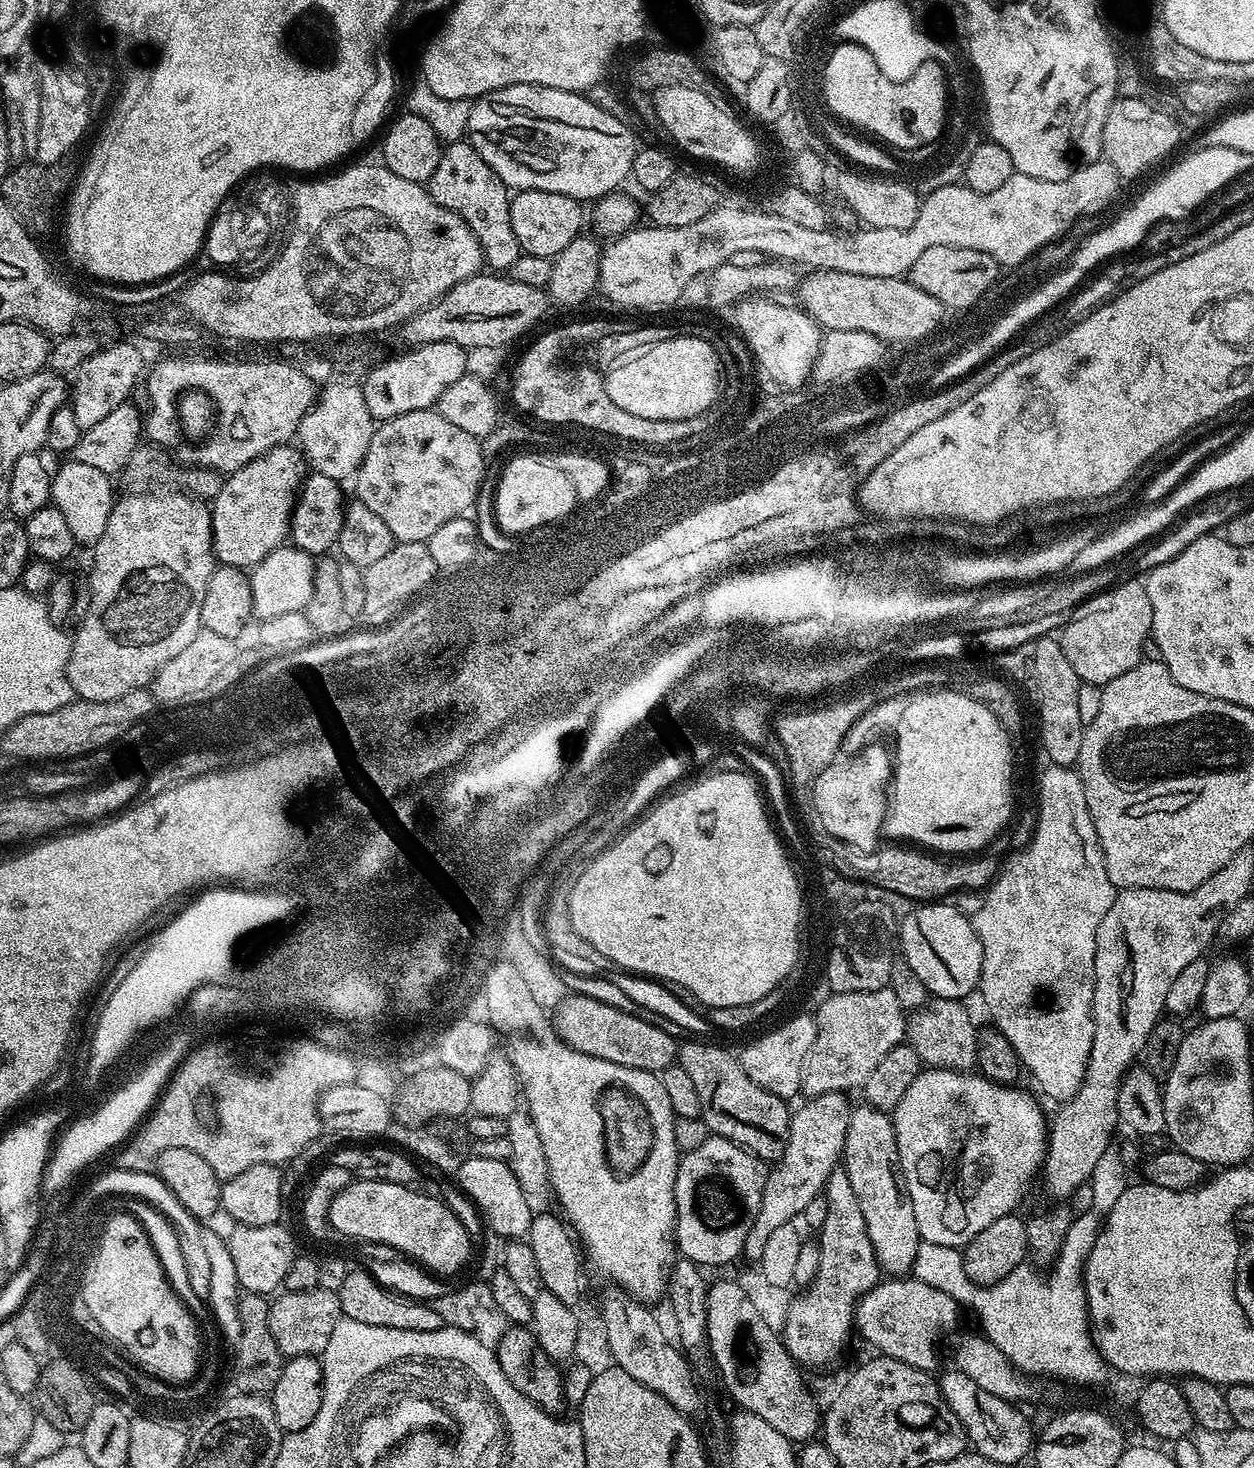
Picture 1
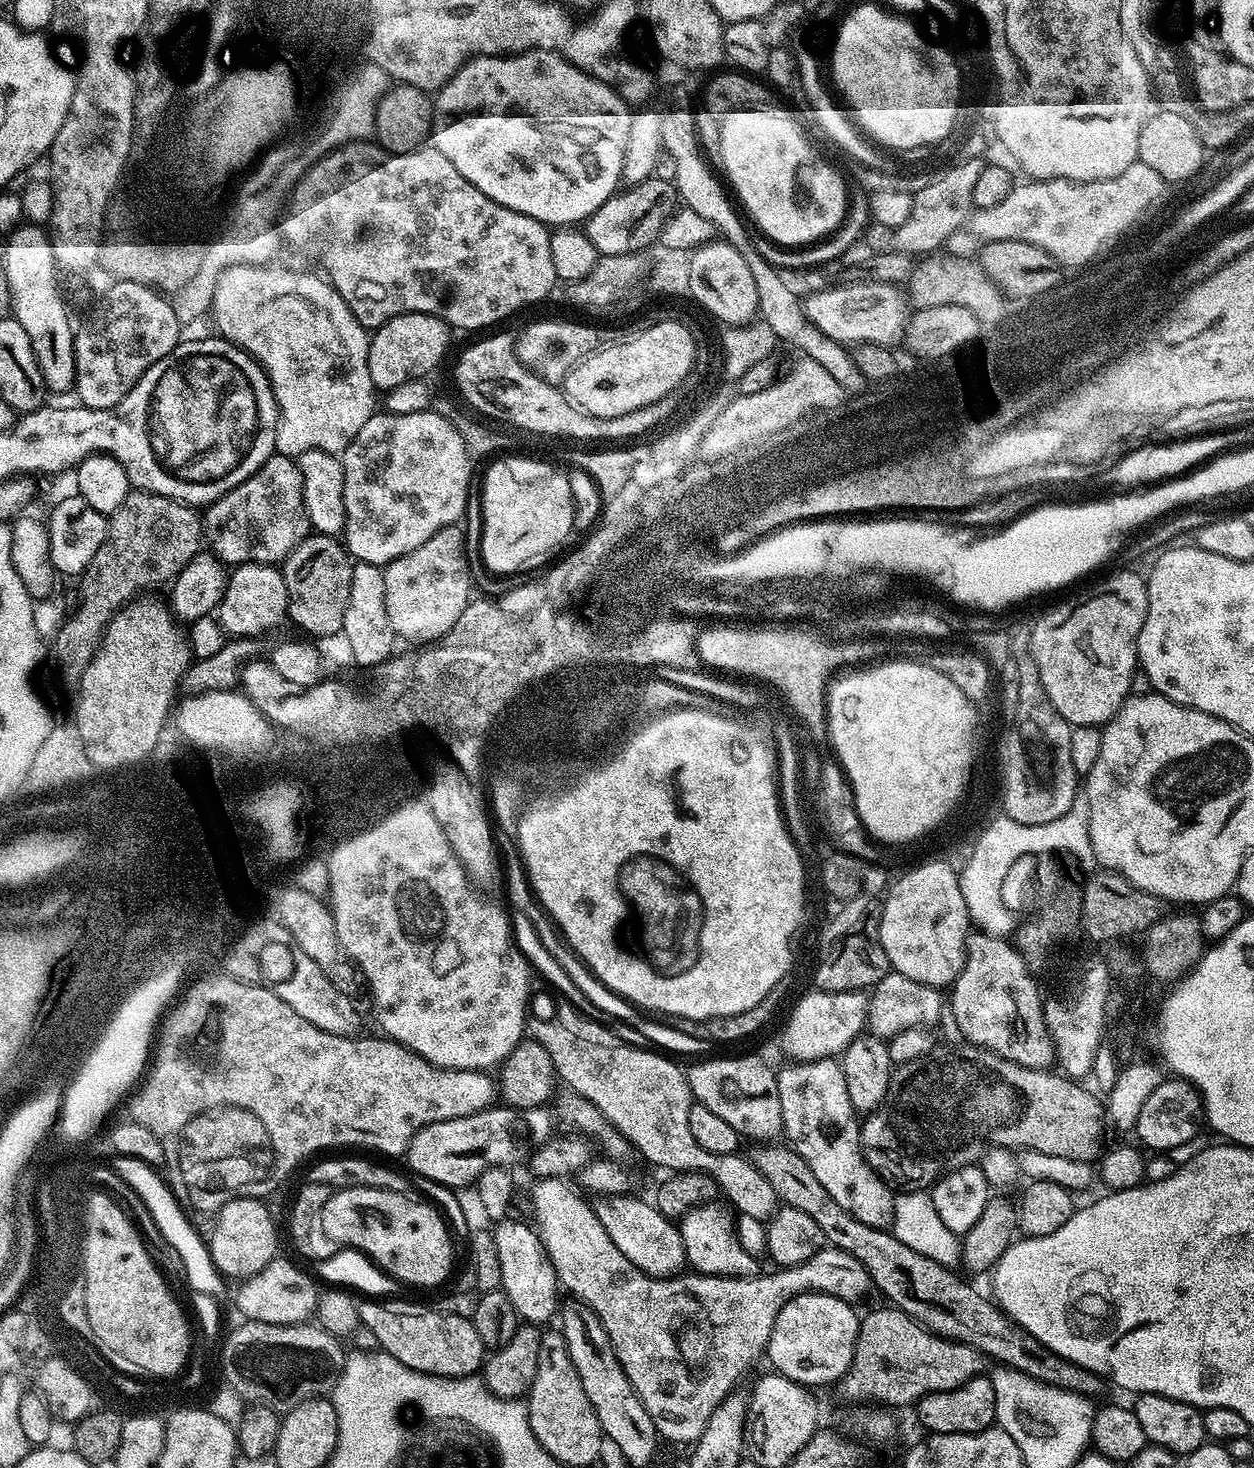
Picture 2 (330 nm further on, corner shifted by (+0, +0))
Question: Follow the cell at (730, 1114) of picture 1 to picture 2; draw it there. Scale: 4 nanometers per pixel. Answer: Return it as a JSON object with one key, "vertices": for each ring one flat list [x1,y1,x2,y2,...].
{"vertices":[[776,1146,757,1147,760,1149,757,1150,756,1156,754,1155,754,1163,756,1169,768,1179,770,1186,774,1186,777,1201,781,1205,797,1207,798,1210,802,1210,802,1212,814,1218,814,1222,824,1232,825,1241,831,1247,841,1248,846,1254,858,1258,858,1262,862,1262,862,1266,868,1272,871,1287,875,1291,877,1288,888,1299,885,1301,889,1305,895,1306,908,1316,912,1316,917,1323,923,1324,929,1331,948,1340,968,1344,978,1351,984,1352,984,1355,997,1365,1018,1370,1043,1384,1049,1384,1067,1392,1080,1392,1082,1388,1080,1380,1093,1379,1093,1372,1080,1368,1069,1360,1054,1354,1051,1350,1042,1346,1028,1332,1023,1332,1016,1327,1015,1323,1009,1320,987,1295,984,1297,978,1289,971,1288,966,1281,955,1276,949,1265,934,1262,934,1258,926,1258,926,1254,918,1254,918,1250,910,1250,910,1246,906,1246,906,1242,898,1242,898,1238,892,1235,891,1231,866,1226,862,1222,858,1222,858,1218,854,1218,846,1210,842,1210,842,1206,838,1206,838,1202,834,1202,834,1198,830,1198,830,1194,826,1194,822,1182,818,1182,818,1178,814,1178,814,1170,810,1170,810,1166,806,1166,806,1162,797,1152,791,1150,782,1152,772,1147]]}

